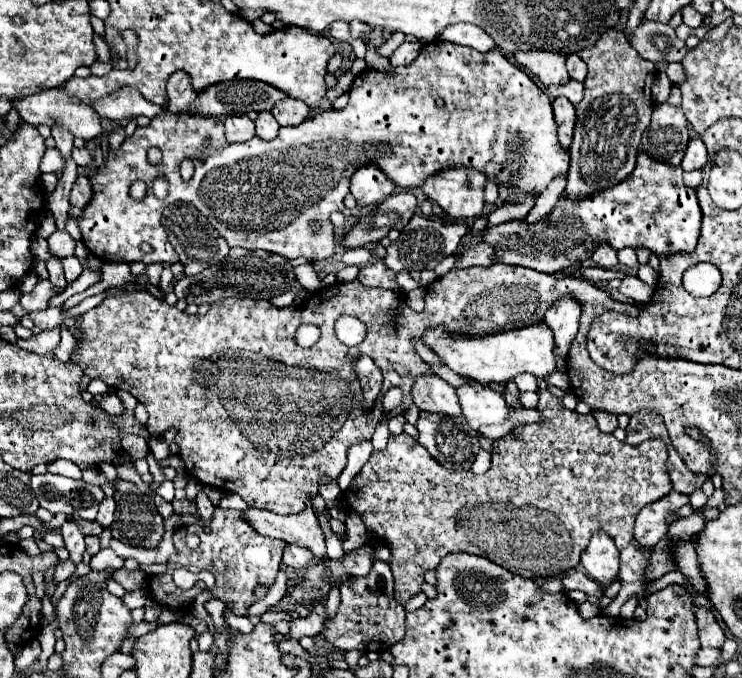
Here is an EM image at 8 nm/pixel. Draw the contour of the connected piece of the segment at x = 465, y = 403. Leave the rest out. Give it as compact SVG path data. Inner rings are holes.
M474 381L472 385L460 385L456 393L460 397L464 419L472 429L478 429L480 425L502 423L504 419L508 419L508 405L504 397L492 391L488 385Z

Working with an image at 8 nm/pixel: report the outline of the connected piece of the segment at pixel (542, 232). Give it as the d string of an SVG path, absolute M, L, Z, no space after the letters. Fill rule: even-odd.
M640 151L636 169L620 185L596 191L578 203L562 195L540 221L506 221L496 227L486 227L480 239L494 247L498 263L520 265L540 273L558 273L574 265L574 261L590 259L600 243L616 251L642 245L658 257L690 251L698 243L702 211L696 191L682 183L682 173L680 167L664 165Z

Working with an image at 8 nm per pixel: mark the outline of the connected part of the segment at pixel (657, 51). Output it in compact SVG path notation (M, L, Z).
M642 21L632 35L626 35L628 43L640 53L640 57L658 63L658 61L682 61L688 53L686 45L676 37L670 25L658 21Z

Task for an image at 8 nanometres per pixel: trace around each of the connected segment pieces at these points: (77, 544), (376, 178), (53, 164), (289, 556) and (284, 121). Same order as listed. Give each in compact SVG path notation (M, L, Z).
M66 521L62 527L60 527L60 533L64 537L64 547L66 551L70 553L70 561L74 563L80 563L82 561L82 555L84 555L84 535L80 531L80 527L74 523L74 521Z
M364 165L360 167L350 181L350 193L354 195L358 205L376 205L382 203L386 197L392 195L392 189L396 189L396 185L392 187L392 181L388 181L388 175L382 173L382 169L376 169L376 165Z
M46 149L42 161L40 161L40 173L60 173L64 167L64 159L60 157L58 149Z
M286 545L284 547L284 565L292 571L300 571L304 569L306 565L312 563L312 551L310 549L304 549L304 547L298 547L298 545Z
M284 99L272 107L272 115L280 125L300 125L308 117L310 107L300 99Z

